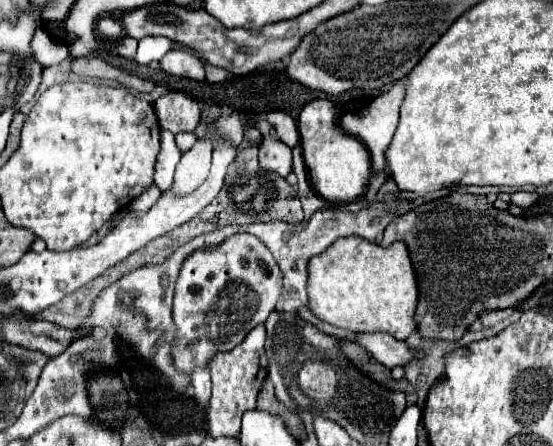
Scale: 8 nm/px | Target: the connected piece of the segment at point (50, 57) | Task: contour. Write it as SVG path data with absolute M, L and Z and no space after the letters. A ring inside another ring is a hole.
M38 30L34 40L32 40L32 50L34 50L34 58L44 66L54 66L60 64L66 56L68 56L68 46L66 44L56 44L44 30Z

